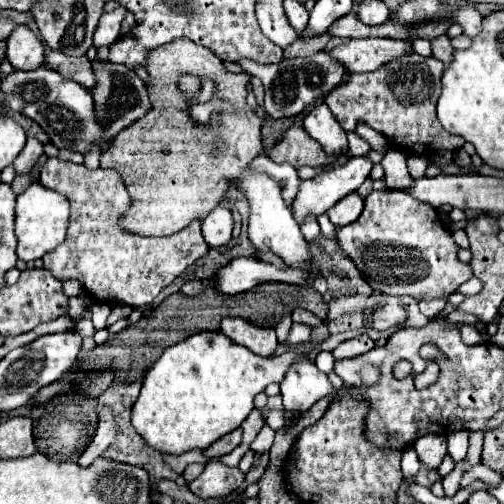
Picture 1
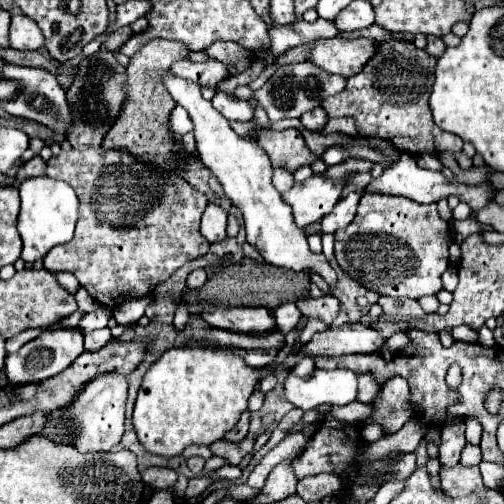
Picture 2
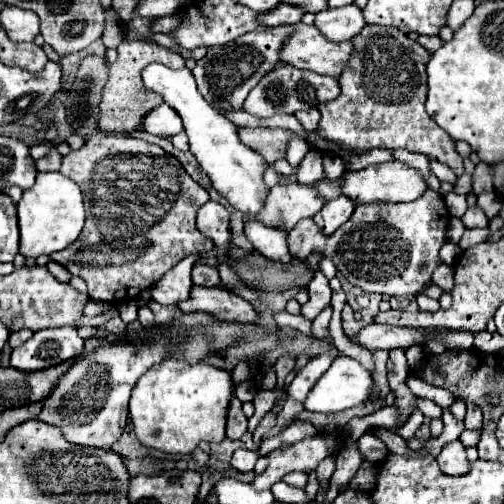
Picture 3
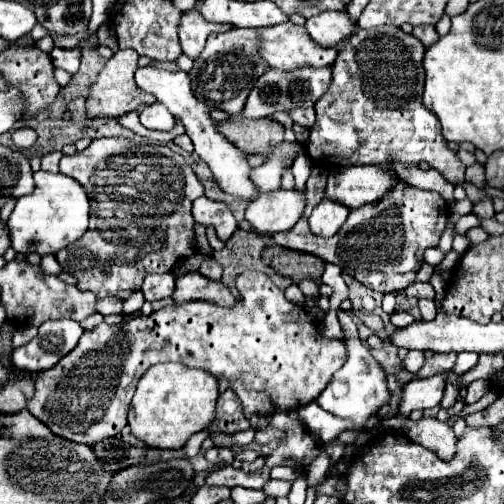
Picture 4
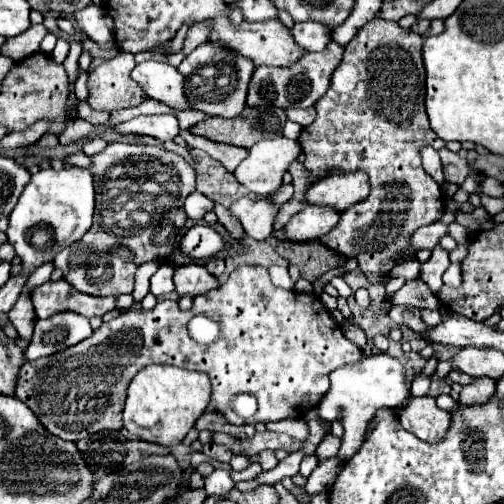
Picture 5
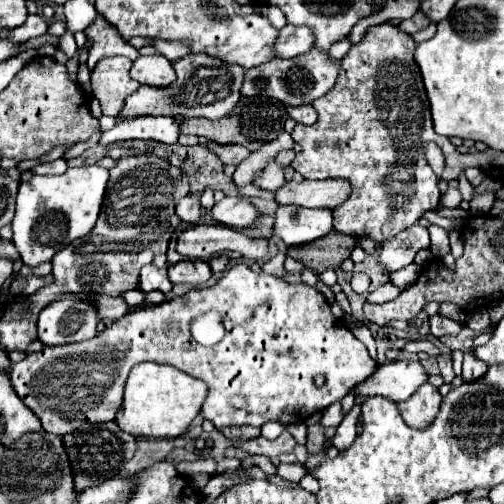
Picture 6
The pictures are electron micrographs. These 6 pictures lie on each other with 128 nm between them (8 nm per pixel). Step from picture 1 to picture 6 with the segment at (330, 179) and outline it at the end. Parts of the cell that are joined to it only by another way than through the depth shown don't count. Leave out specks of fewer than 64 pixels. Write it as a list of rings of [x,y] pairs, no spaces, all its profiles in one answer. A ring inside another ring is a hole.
[[[224,196],[220,202],[214,204],[212,218],[224,226],[246,228],[254,224],[254,220],[258,218],[258,210],[248,202],[248,198]]]

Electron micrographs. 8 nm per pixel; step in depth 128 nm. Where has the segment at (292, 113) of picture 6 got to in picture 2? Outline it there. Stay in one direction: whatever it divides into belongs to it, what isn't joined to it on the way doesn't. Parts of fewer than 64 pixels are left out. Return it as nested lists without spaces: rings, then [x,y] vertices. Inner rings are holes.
[[[314,108],[312,112],[306,112],[302,118],[300,118],[300,122],[302,122],[302,126],[306,128],[306,130],[310,130],[310,132],[318,132],[326,122],[328,122],[328,118],[326,118],[326,112],[324,112],[324,108]]]

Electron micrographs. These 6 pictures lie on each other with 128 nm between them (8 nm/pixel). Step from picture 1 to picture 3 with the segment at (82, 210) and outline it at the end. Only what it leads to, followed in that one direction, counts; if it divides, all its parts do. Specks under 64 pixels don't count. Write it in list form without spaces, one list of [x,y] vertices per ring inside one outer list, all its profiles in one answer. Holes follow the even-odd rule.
[[[96,134],[80,150],[74,150],[64,156],[60,174],[72,178],[80,186],[86,206],[86,226],[72,246],[50,254],[50,258],[68,268],[70,274],[80,276],[88,284],[88,294],[92,300],[112,304],[122,302],[126,296],[128,300],[134,300],[138,298],[140,290],[154,286],[182,258],[192,252],[210,252],[215,246],[212,240],[202,236],[196,228],[196,208],[208,200],[206,190],[182,168],[178,158],[170,156],[160,146],[122,134]],[[114,156],[144,156],[144,160],[148,160],[150,164],[150,170],[134,170],[134,174],[130,174],[134,176],[134,180],[118,178],[112,184]]]

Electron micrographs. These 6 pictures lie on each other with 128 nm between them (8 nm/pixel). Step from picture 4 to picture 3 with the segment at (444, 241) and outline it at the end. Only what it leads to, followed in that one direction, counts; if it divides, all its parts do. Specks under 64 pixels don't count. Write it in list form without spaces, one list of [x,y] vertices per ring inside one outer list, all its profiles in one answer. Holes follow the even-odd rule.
[[[450,218],[450,224],[446,228],[446,240],[452,244],[458,244],[458,240],[462,238],[462,232],[464,232],[464,226],[460,218]]]

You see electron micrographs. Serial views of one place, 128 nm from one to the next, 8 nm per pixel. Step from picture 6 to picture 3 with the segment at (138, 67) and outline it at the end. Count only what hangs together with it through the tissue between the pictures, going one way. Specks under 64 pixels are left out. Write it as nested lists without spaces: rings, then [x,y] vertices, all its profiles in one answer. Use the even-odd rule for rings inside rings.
[[[152,62],[142,70],[142,82],[148,90],[158,92],[164,102],[168,102],[178,112],[190,140],[190,152],[196,156],[198,164],[208,174],[216,192],[222,194],[240,212],[256,214],[264,206],[264,200],[268,196],[268,186],[262,180],[266,162],[258,152],[244,146],[236,134],[236,126],[228,118],[218,114],[202,98],[202,94],[196,90],[196,80],[192,72],[188,68],[172,70],[164,64]]]

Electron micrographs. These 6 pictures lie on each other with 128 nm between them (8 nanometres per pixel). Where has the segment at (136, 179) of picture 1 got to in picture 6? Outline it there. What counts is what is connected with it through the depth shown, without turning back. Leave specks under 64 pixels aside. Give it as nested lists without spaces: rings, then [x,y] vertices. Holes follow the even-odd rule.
[[[126,56],[102,58],[92,70],[92,90],[100,100],[102,112],[108,116],[118,116],[124,106],[126,96],[138,90],[138,82],[130,78],[132,60]]]

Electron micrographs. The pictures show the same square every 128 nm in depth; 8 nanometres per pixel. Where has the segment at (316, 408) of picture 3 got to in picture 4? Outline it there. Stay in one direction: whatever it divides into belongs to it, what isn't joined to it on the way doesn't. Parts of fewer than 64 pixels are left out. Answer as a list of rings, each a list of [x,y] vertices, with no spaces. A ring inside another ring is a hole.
[[[340,308],[340,310],[338,310],[338,320],[340,320],[344,332],[346,332],[346,340],[344,340],[344,342],[346,342],[346,346],[348,346],[348,360],[346,360],[346,364],[344,364],[338,372],[334,372],[332,380],[328,382],[328,386],[324,388],[324,392],[316,398],[316,402],[318,402],[326,412],[330,412],[330,414],[334,414],[334,416],[338,416],[338,418],[342,418],[342,420],[346,420],[346,422],[352,422],[352,424],[354,424],[352,432],[354,432],[354,434],[360,434],[360,432],[366,428],[368,420],[370,420],[372,416],[376,416],[378,410],[380,410],[384,404],[390,402],[390,396],[392,396],[392,394],[390,394],[390,390],[388,390],[388,382],[386,382],[388,374],[386,374],[384,366],[382,366],[382,364],[370,354],[370,350],[360,342],[356,324],[352,322],[350,314]]]

